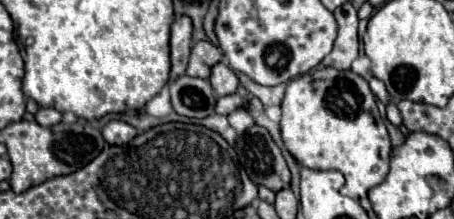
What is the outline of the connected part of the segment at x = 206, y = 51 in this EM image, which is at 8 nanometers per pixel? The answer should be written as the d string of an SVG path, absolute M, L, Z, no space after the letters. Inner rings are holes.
M200 40L192 48L186 74L198 76L198 78L208 78L210 76L210 68L214 64L218 64L220 60L222 60L220 48L214 46L212 42L208 42L208 40Z

